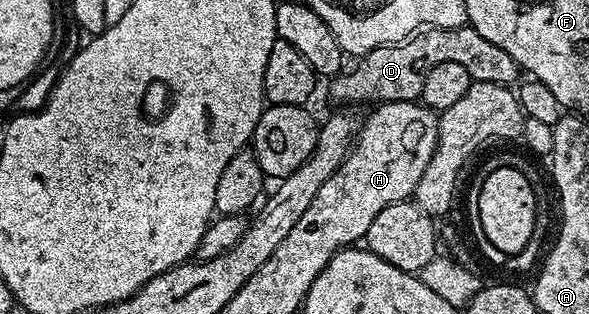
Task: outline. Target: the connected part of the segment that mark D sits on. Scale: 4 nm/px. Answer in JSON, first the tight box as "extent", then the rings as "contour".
{"extent":[331,23,522,107],"contour":[[[465,23],[453,29],[427,28],[397,45],[374,47],[374,51],[365,53],[362,59],[355,62],[356,66],[352,70],[349,68],[331,78],[332,97],[341,101],[339,104],[344,107],[360,107],[356,105],[364,105],[367,101],[419,102],[422,83],[426,83],[430,67],[438,67],[438,63],[458,63],[466,67],[466,71],[470,71],[473,81],[489,81],[509,87],[517,84],[516,76],[521,76],[522,73],[519,63],[510,59],[510,55],[506,55],[502,47],[494,47],[490,39],[482,39],[478,31]]]}

